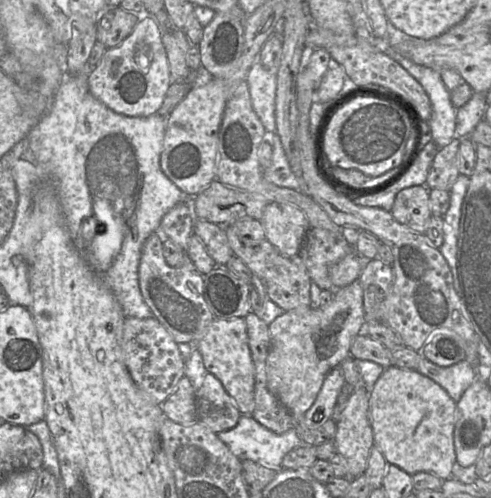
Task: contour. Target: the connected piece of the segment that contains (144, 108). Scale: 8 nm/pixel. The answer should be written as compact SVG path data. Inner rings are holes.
M153 16L140 20L132 33L117 47L109 48L88 74L90 93L116 113L130 117L147 117L158 112L172 83L162 29Z

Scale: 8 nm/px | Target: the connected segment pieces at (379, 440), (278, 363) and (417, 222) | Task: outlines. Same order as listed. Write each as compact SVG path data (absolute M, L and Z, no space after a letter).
M390 366L385 368L370 389L370 422L374 446L389 465L414 475L431 472L442 480L453 476L456 463L454 428L456 403L436 382L417 370Z
M359 279L336 289L329 305L298 307L286 311L269 325L268 388L297 421L314 404L326 375L351 356L352 342L364 327L363 289Z
M414 185L400 190L390 213L396 221L418 233L425 232L433 215L429 189L426 185Z

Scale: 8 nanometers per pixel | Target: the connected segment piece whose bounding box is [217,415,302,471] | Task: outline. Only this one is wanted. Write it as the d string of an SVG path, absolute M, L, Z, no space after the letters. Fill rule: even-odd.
M241 415L235 427L217 436L239 460L252 460L275 471L282 469L282 460L288 452L302 445L295 427L276 434L252 415Z

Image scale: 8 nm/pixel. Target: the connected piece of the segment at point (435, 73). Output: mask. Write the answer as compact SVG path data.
M378 40L376 47L389 55L393 60L405 68L424 88L432 107L432 114L428 120L432 141L438 149L448 145L456 136L457 108L452 105L451 91L444 85L438 70L416 64L396 52L386 40Z

